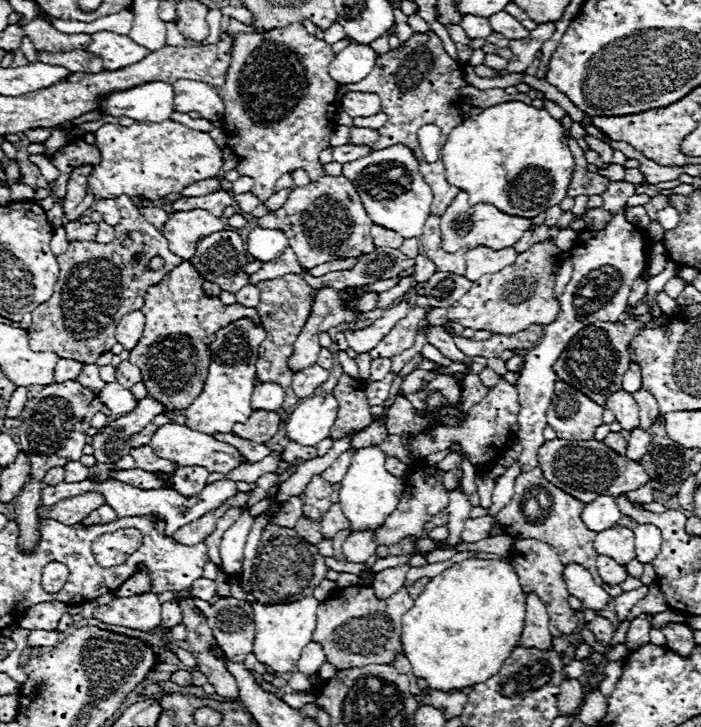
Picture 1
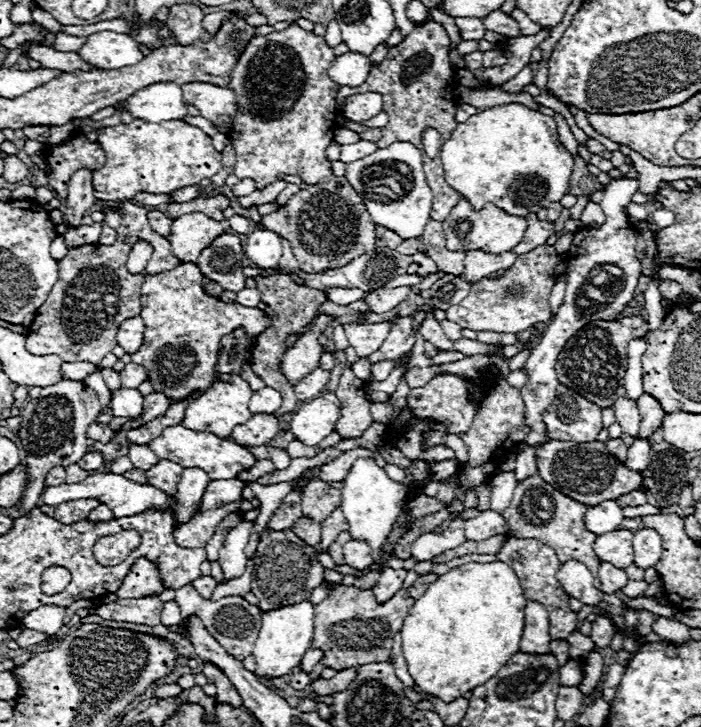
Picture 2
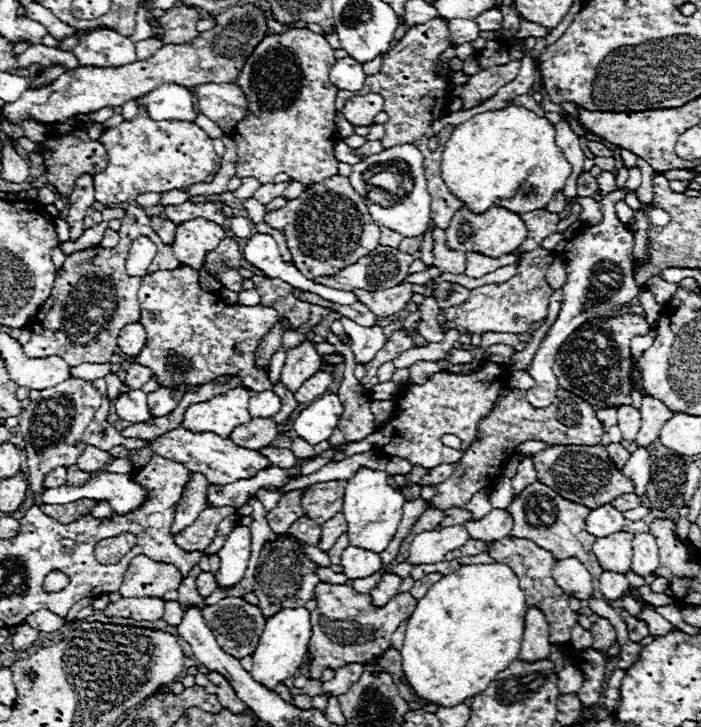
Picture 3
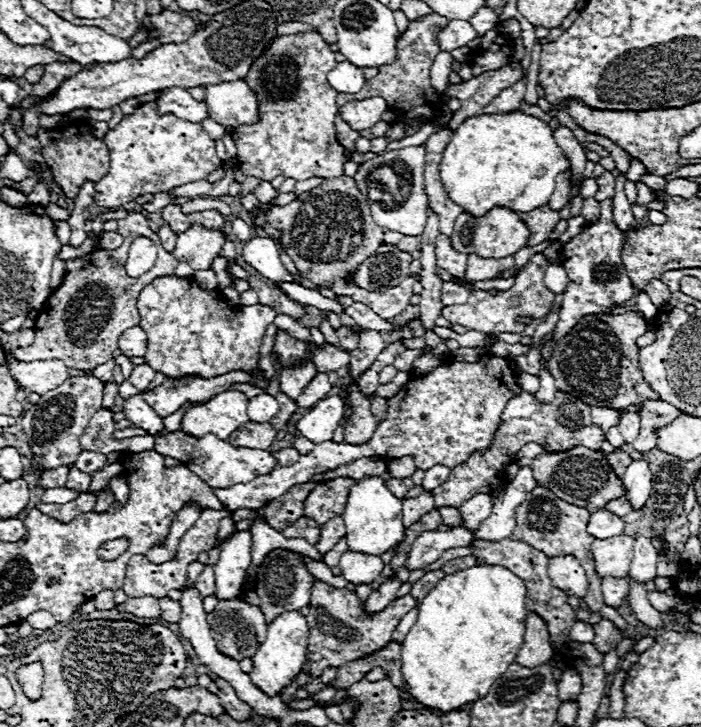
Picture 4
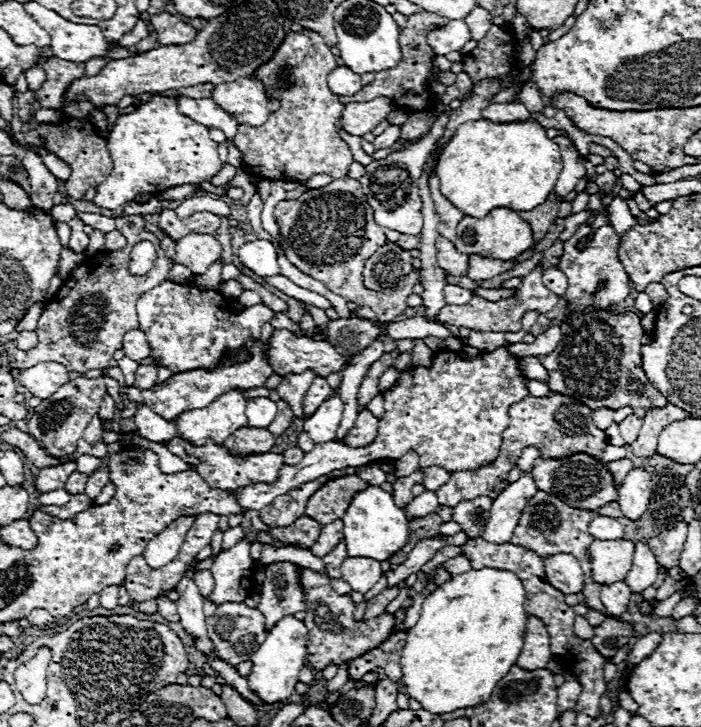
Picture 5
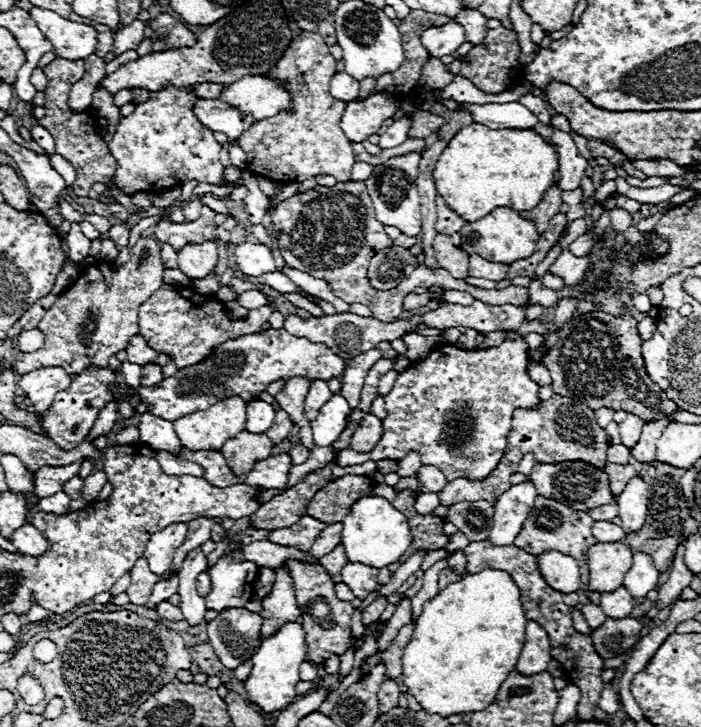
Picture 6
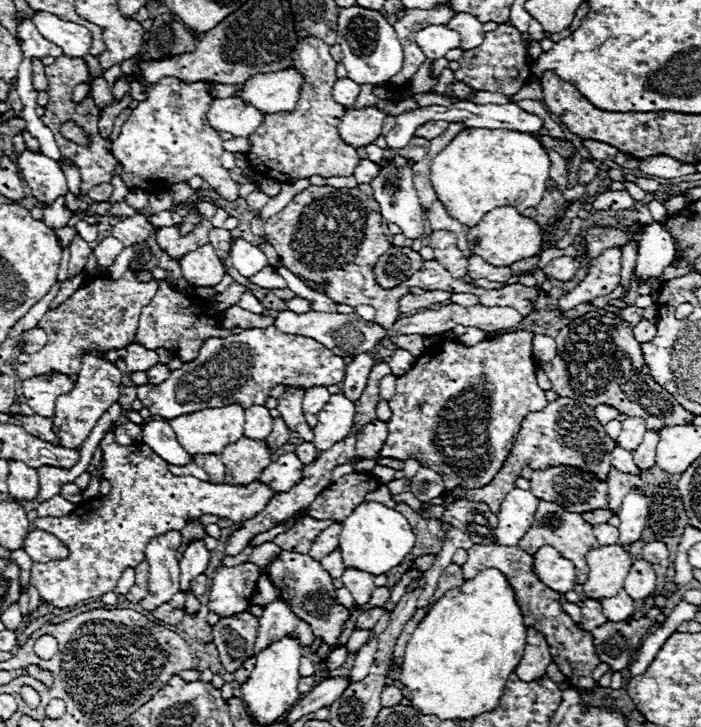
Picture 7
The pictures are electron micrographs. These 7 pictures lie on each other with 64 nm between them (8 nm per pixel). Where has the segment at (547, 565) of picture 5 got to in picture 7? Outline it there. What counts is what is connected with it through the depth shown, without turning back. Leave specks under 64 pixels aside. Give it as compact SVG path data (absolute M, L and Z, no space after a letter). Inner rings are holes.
M542 546L534 558L534 570L540 582L544 582L548 588L556 592L568 592L574 590L576 584L576 574L574 574L574 564L566 558L560 556L558 550L552 546Z

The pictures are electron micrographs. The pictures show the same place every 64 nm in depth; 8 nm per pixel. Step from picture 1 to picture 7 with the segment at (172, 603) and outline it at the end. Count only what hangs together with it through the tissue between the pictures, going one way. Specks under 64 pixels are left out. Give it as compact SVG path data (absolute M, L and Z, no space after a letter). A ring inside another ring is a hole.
M164 604L156 610L152 610L152 616L160 622L166 622L166 624L178 624L184 618L184 610L178 610L178 608L172 608L170 604Z

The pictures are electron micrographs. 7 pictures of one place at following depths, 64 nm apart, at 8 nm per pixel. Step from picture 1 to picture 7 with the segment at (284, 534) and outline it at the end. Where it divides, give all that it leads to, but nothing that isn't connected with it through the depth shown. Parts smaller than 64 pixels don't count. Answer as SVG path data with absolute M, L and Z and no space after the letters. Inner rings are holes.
M280 598L274 600L272 604L268 604L264 608L264 614L260 616L260 628L258 628L258 636L256 636L256 654L260 650L264 650L266 646L270 646L272 642L278 642L284 638L284 634L288 636L296 624L300 620L294 616L294 612L288 608L286 602L282 602Z

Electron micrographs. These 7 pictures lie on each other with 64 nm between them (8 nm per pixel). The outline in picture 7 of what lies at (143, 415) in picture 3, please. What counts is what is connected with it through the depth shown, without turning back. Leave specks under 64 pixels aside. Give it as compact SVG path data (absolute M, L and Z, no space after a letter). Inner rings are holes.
M162 420L146 422L142 426L142 440L156 454L160 454L160 458L164 458L168 464L186 466L192 462L192 456L180 446L180 442L168 422L162 422Z

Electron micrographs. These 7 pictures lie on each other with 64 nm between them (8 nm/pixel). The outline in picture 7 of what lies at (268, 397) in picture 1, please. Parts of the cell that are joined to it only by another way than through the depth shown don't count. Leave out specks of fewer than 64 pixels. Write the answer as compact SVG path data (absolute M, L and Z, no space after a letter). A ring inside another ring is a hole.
M250 406L246 410L246 422L244 422L244 436L252 440L266 440L272 432L272 418L270 410L264 406Z

